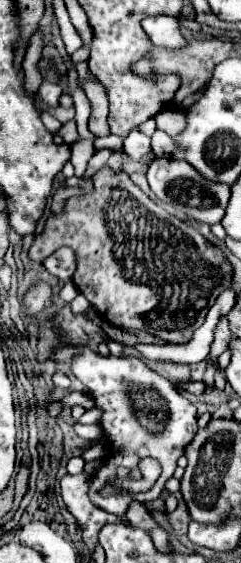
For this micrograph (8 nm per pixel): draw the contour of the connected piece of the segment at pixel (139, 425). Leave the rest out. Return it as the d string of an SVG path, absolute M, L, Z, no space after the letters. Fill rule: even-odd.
M59 347L51 351L49 355L51 361L55 363L65 363L69 365L71 373L85 385L87 393L93 397L95 407L99 407L101 413L101 429L103 437L109 445L109 455L105 463L91 475L89 479L89 497L91 501L117 517L125 517L129 503L139 501L143 505L155 501L163 487L165 481L173 475L177 467L177 459L185 453L185 447L193 441L197 435L197 407L187 399L169 379L157 375L151 367L147 367L139 357L127 355L127 357L113 357L113 355L101 355L89 347ZM153 417L153 419L151 419ZM143 457L153 457L161 465L161 477L153 485L151 491L139 493L139 495L115 495L115 497L101 497L99 491L105 481L115 477L117 467L129 467L131 479L141 479L139 471L139 461Z

